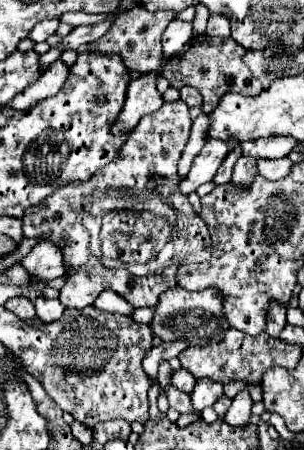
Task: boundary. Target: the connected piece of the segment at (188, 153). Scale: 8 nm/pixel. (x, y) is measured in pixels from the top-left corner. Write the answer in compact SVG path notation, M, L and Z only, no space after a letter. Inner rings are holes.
M199 115L193 125L191 125L191 133L189 133L189 141L183 149L183 155L179 159L179 177L185 179L187 171L189 171L189 165L193 163L195 155L199 153L199 149L203 147L205 139L207 139L207 127L209 127L209 117L207 115Z

